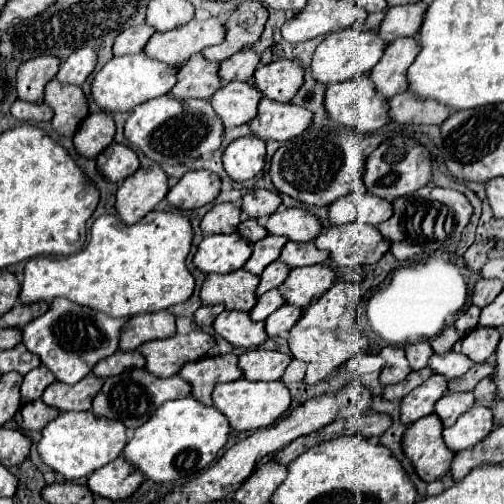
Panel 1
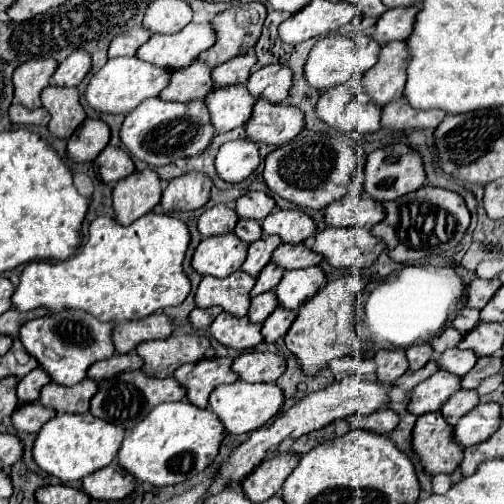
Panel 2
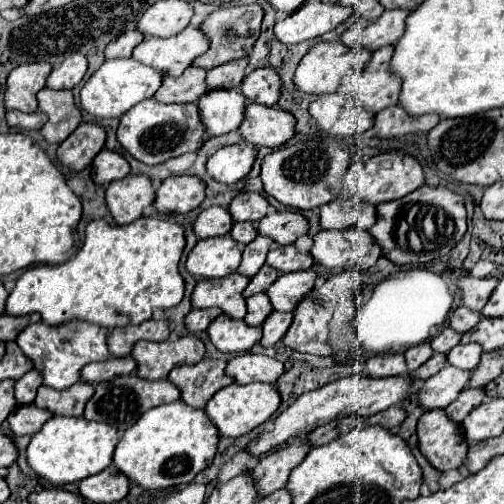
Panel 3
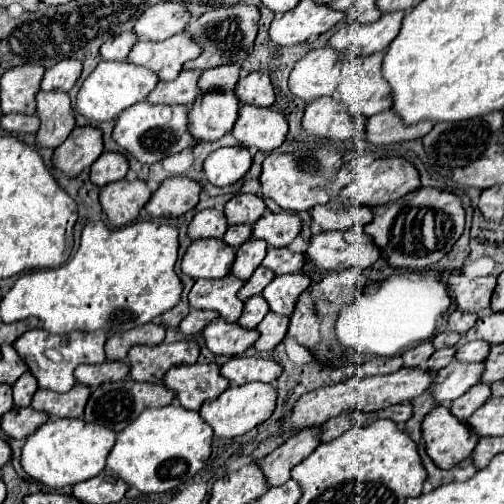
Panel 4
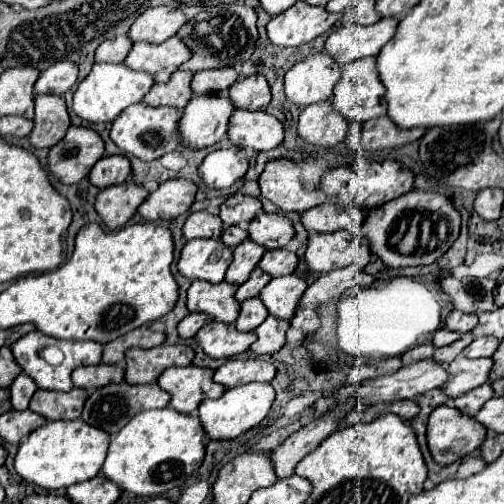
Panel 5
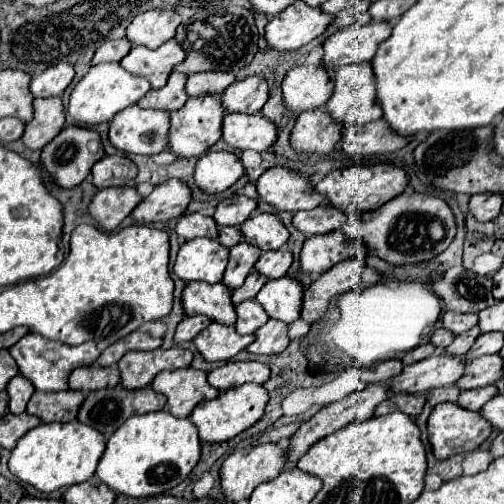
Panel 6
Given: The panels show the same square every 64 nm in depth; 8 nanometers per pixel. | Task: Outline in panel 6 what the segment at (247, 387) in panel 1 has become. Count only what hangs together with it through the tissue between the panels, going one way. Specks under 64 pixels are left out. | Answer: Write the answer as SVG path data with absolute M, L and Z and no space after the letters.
M242 384L238 388L220 392L220 396L214 398L214 400L200 402L192 410L190 420L200 432L200 442L206 442L206 444L226 442L226 440L234 438L236 434L244 432L246 428L250 428L256 420L260 420L260 416L264 414L266 402L268 402L268 392L262 386L258 386L258 384Z

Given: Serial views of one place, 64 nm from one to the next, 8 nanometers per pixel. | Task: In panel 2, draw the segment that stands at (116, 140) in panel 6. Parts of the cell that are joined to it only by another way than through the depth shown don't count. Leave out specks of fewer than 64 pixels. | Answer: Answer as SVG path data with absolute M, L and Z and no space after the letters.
M148 98L138 104L132 112L128 112L126 120L120 128L120 140L126 150L144 160L150 166L166 166L172 160L196 156L206 150L206 146L214 138L214 128L208 120L208 110L200 100L194 102L164 102L160 98Z

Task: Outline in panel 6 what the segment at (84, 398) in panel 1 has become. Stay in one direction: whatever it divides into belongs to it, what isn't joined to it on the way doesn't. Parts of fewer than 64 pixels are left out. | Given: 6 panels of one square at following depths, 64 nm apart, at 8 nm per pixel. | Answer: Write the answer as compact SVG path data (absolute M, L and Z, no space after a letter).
M76 390L34 392L26 412L40 418L42 422L72 422L82 402L84 394Z

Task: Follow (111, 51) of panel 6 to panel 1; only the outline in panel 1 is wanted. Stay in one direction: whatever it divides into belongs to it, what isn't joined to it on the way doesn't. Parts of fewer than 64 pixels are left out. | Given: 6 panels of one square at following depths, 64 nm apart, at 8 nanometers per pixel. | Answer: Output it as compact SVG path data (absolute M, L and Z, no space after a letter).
M146 24L128 28L124 32L120 32L120 36L116 36L114 40L114 56L126 56L126 54L138 54L142 52L144 44L150 40L150 36L154 34L154 28L148 28Z

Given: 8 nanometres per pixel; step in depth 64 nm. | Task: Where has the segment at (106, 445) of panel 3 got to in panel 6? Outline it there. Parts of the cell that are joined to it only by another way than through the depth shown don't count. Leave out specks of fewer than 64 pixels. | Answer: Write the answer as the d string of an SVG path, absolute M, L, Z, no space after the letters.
M78 420L66 424L40 424L28 430L16 442L16 448L8 460L8 468L18 480L34 486L40 492L54 492L60 488L66 490L74 484L86 482L94 474L104 448L106 438L96 428L80 424Z

